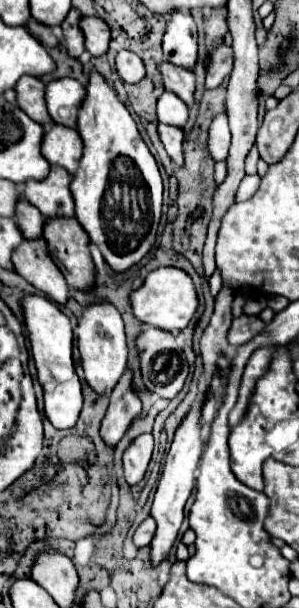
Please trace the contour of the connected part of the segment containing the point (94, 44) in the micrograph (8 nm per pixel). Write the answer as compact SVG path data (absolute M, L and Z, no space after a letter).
M81 17L79 29L83 31L83 37L85 37L85 49L91 55L99 57L99 55L107 53L111 33L109 33L109 25L105 25L103 19L99 19L99 17Z

